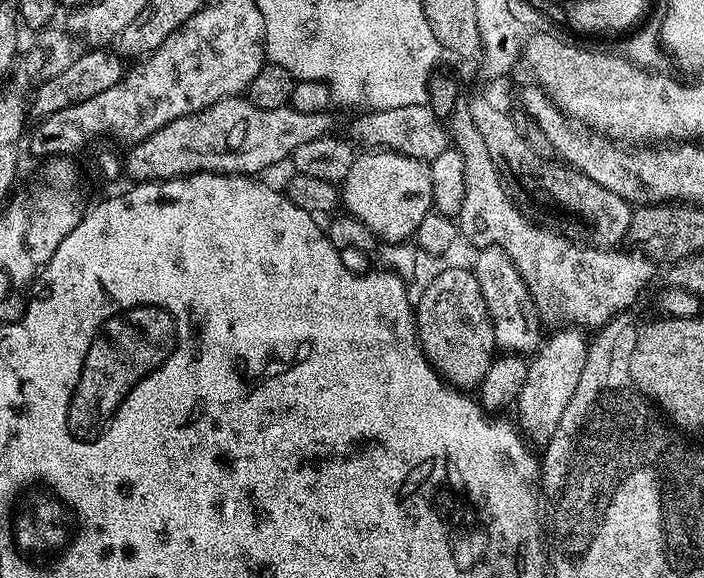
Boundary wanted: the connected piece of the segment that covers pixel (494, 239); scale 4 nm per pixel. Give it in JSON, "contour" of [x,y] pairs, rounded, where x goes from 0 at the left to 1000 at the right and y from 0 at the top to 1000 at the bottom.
{"contour":[[[669,211],[658,213],[649,218],[648,228],[645,221],[646,254],[652,256],[662,280],[662,344],[651,375],[658,413],[661,408],[675,426],[705,422],[724,439],[774,562],[851,571],[898,531],[928,490],[928,452],[898,433],[875,436],[881,433],[848,429],[830,419],[817,422],[778,394],[766,394],[719,324],[716,306],[696,273],[696,260],[690,260],[690,246],[685,246],[685,232],[679,232]]]}

